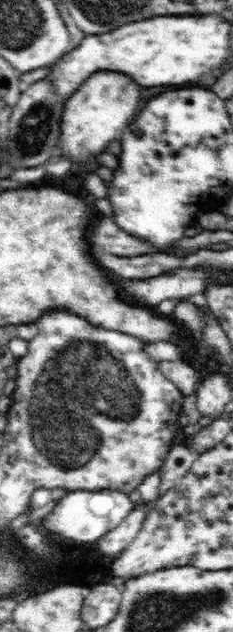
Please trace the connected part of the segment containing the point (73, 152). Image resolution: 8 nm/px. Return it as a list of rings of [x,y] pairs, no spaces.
[[[98,70],[65,101],[60,136],[60,154],[72,163],[90,163],[92,157],[104,153],[110,141],[118,140],[126,125],[134,121],[140,105],[142,86],[124,72]]]

